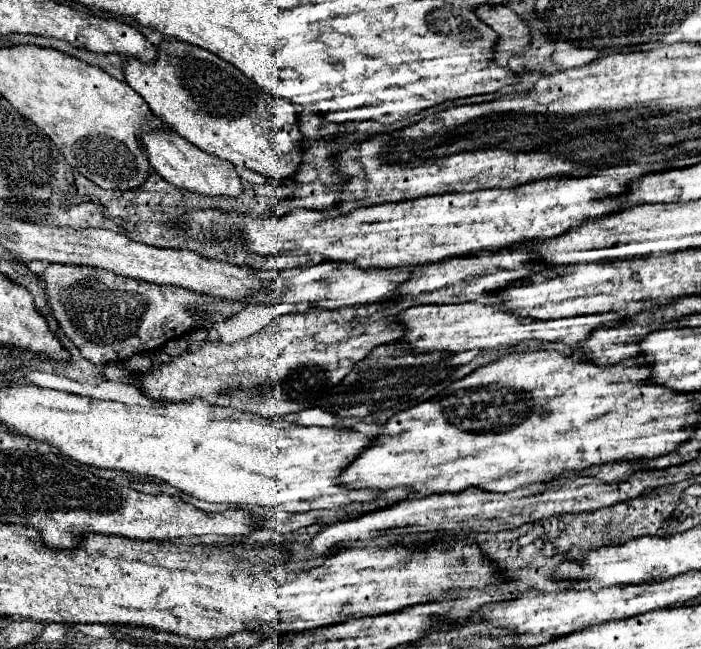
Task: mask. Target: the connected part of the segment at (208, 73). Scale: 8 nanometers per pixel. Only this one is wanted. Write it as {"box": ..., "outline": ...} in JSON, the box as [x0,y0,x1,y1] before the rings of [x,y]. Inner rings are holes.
{"box":[124,38,304,186],"outline":[[[172,38],[168,40],[168,48],[158,48],[158,58],[154,64],[144,64],[140,60],[128,58],[124,74],[128,86],[134,88],[148,102],[152,112],[164,118],[168,126],[172,126],[182,138],[186,138],[196,148],[222,160],[228,160],[234,166],[244,166],[252,172],[268,176],[274,186],[280,186],[282,182],[292,180],[298,174],[298,166],[302,162],[300,154],[304,148],[304,136],[298,128],[298,114],[294,104],[260,90],[238,68],[224,62],[216,54]]]}

